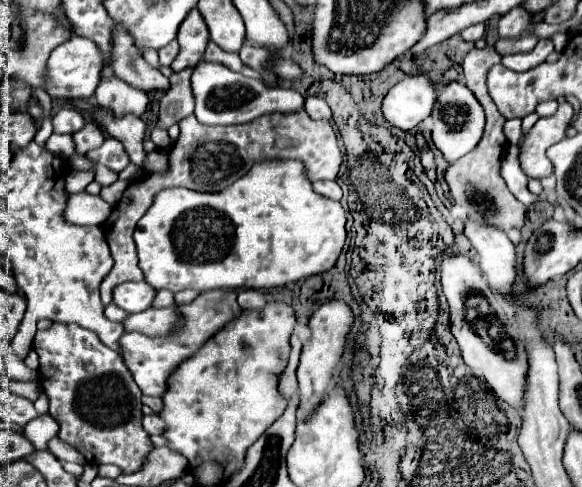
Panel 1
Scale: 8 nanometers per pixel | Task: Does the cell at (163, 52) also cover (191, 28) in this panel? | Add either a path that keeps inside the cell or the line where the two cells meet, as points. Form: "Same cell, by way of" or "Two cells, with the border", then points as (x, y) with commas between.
Two cells, with the border (170, 66), (174, 62), (174, 59), (176, 59), (179, 53), (179, 43), (177, 39)

